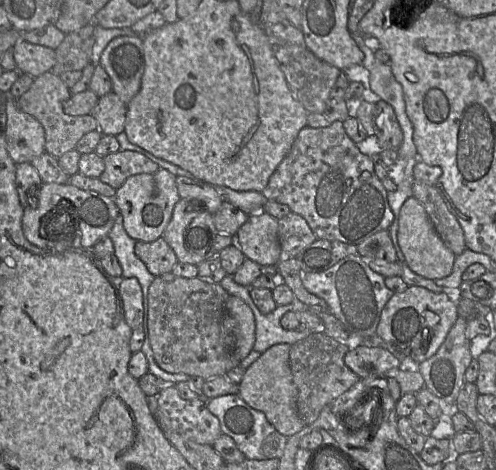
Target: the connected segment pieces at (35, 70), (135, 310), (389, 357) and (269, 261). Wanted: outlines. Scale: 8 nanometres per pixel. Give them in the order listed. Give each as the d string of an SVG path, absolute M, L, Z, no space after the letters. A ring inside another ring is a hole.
M19 40L13 47L13 57L20 73L37 77L51 71L56 62L55 50Z
M136 278L123 279L119 284L124 320L133 330L143 325L145 307L143 291Z
M357 346L344 357L345 364L360 378L385 377L385 373L399 368L402 362L382 347Z
M263 211L249 215L232 237L246 258L261 265L277 265L279 262L278 219L273 216Z

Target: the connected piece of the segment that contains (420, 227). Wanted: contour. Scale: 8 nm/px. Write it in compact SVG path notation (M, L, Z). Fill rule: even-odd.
M414 197L408 198L401 207L398 216L397 241L402 253L402 261L416 274L435 280L444 278L452 272L456 255L445 245L425 208Z

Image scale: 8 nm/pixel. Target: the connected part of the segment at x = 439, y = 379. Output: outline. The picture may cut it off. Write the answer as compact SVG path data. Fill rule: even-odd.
M459 316L437 352L427 360L417 364L417 369L424 378L425 388L441 400L442 414L452 416L459 412L456 400L460 389L466 382L465 371L472 359L470 340L466 337L466 323L463 317Z

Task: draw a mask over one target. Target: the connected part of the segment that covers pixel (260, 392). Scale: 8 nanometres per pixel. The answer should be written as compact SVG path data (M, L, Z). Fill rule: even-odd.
M275 344L261 353L245 371L238 395L252 408L262 411L268 421L282 435L290 437L300 432L305 424L297 411L297 388L290 366L291 345Z

